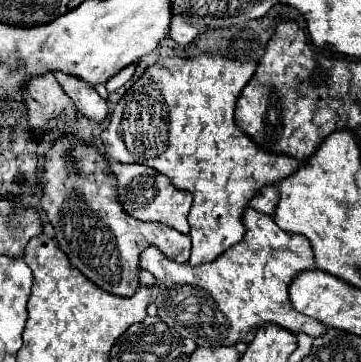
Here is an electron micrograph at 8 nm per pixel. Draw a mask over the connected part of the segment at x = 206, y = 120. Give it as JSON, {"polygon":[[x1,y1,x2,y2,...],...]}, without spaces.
{"polygon":[[201,54,197,58,161,58,155,66,147,68,147,72,137,78,137,82,123,94,119,104,109,116,109,124,103,138,105,154,115,162,135,162,155,168,157,172,169,176,175,188,187,190,193,194,193,206,189,212,191,232,189,238,193,242,189,264,197,266,203,262,213,262,219,254,223,254,229,246,239,242,245,236,243,226,243,210,249,200,263,188,277,184,279,180,291,176,299,168,299,162,283,156,269,154,261,148,255,148,255,142,237,128,233,120,235,102,251,80,255,72,255,64,243,64,235,60,225,60,213,54]]}

